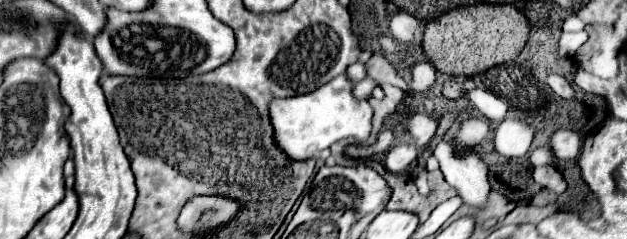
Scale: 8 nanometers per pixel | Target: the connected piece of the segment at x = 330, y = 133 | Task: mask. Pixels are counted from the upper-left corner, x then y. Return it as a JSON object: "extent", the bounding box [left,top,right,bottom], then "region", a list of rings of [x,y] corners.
{"extent":[268,75,372,161],"region":[[[338,75],[326,85],[318,87],[312,93],[286,97],[286,99],[272,99],[268,105],[270,121],[274,125],[274,145],[290,157],[290,161],[308,161],[318,159],[320,151],[330,147],[332,143],[358,137],[366,139],[370,135],[370,121],[372,121],[372,107],[366,99],[356,101],[350,93],[352,83],[346,75]]]}

